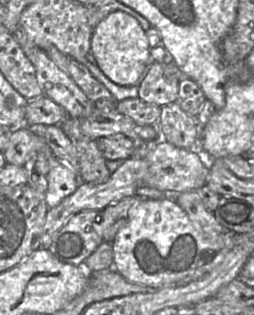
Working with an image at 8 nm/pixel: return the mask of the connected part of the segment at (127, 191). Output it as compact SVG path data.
M129 158L124 160L120 167L113 173L107 181L101 184L91 184L80 182L75 192L64 198L56 207L48 209L44 227L41 233L41 247L49 247L53 235L59 231L62 226L72 216L86 210L103 210L107 206L115 204L124 198L136 195L140 186L146 184L146 175L149 171L149 164L145 158Z

